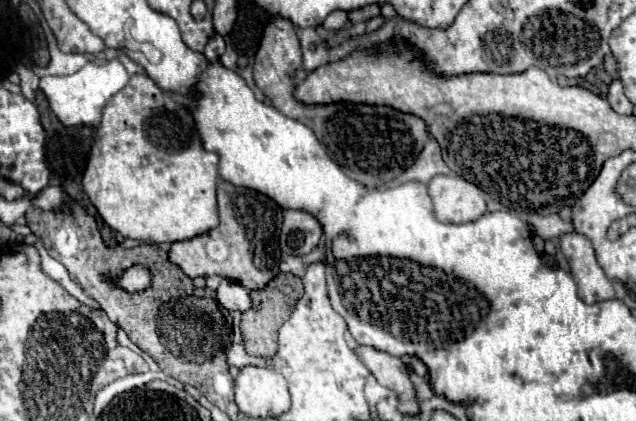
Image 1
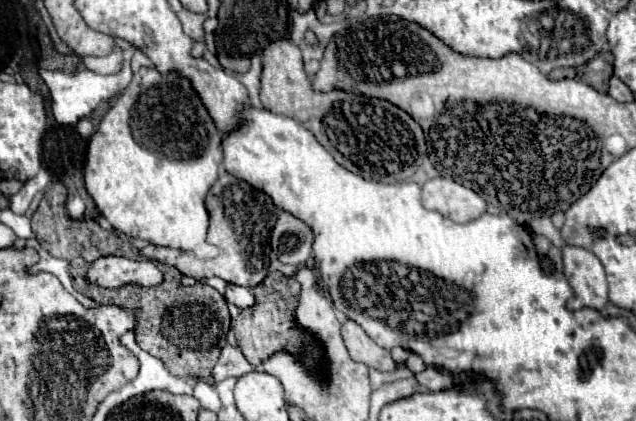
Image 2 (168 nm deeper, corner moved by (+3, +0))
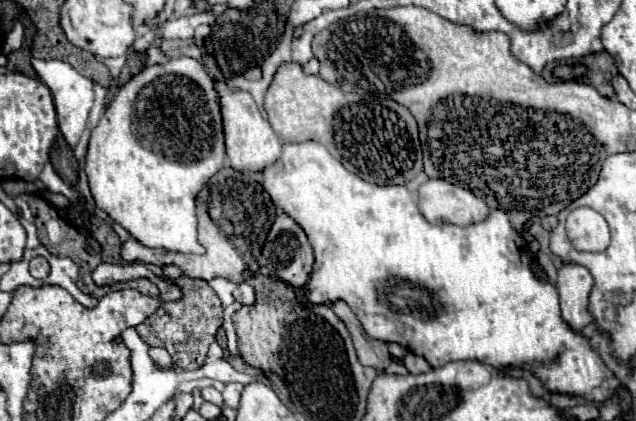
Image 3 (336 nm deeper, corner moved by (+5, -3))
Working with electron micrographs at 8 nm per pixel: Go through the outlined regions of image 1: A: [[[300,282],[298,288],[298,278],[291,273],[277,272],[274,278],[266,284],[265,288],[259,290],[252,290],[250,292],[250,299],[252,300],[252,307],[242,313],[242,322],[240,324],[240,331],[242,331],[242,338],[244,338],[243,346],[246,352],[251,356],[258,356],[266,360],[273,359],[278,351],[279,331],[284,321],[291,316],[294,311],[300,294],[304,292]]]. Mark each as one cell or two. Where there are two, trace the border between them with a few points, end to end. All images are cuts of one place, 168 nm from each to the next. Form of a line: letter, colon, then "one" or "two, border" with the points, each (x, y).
A: one

